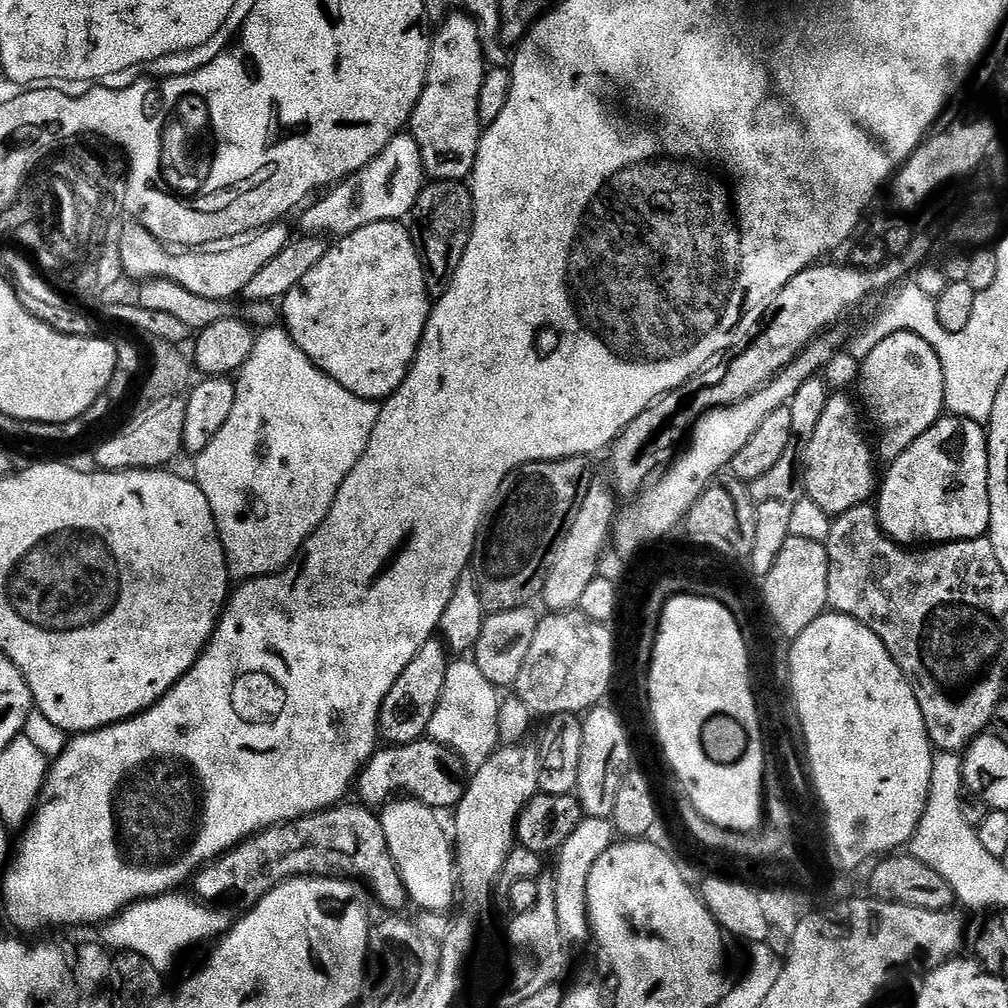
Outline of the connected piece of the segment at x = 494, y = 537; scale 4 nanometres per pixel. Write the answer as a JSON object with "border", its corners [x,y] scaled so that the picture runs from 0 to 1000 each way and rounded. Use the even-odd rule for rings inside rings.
{"border":[[[566,452],[561,456],[542,456],[534,460],[519,460],[516,464],[511,464],[503,474],[498,478],[498,482],[490,490],[490,494],[484,500],[484,510],[476,518],[476,529],[472,531],[472,541],[468,547],[466,557],[466,570],[472,575],[474,581],[474,589],[478,593],[478,601],[481,608],[497,607],[498,605],[510,605],[511,603],[519,603],[529,598],[528,594],[535,592],[540,586],[540,578],[542,577],[542,569],[546,569],[546,562],[550,562],[550,554],[554,550],[554,546],[558,542],[561,530],[565,526],[565,518],[569,518],[569,514],[573,510],[573,506],[577,502],[577,494],[581,490],[585,479],[585,471],[583,472],[584,457],[578,452]]]}

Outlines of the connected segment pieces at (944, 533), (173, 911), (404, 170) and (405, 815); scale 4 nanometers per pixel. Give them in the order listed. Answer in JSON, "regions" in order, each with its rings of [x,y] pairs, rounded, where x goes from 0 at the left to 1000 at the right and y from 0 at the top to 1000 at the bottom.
{"regions":[[[[938,412],[915,435],[908,437],[891,455],[880,461],[881,469],[876,469],[875,479],[871,484],[871,496],[868,501],[869,511],[873,514],[873,524],[887,539],[894,542],[928,542],[930,540],[945,540],[947,536],[971,536],[979,529],[982,522],[982,490],[980,489],[980,430],[977,422],[967,421],[961,417],[953,417],[950,413]]],[[[164,887],[146,893],[136,893],[133,897],[128,897],[118,909],[114,909],[112,913],[106,914],[102,918],[103,924],[102,936],[108,941],[116,944],[132,944],[147,952],[153,959],[166,962],[175,956],[175,951],[186,942],[189,937],[202,937],[205,933],[213,934],[215,931],[222,928],[228,920],[228,912],[222,905],[213,905],[213,900],[207,899],[205,896],[199,895],[197,892],[189,891],[186,893],[180,887]]],[[[405,133],[392,135],[360,169],[324,188],[297,211],[298,226],[302,229],[299,231],[306,236],[321,236],[326,230],[329,236],[336,236],[371,220],[400,219],[408,214],[411,200],[415,200],[415,192],[422,182],[421,166],[412,139]]],[[[393,792],[380,799],[376,807],[379,815],[379,823],[383,827],[383,839],[391,851],[391,855],[397,864],[397,870],[401,881],[405,884],[406,894],[414,897],[415,902],[421,905],[445,904],[447,897],[454,893],[454,870],[452,867],[452,846],[450,844],[450,833],[442,822],[437,818],[434,803],[425,802],[418,794],[408,792]]]]}

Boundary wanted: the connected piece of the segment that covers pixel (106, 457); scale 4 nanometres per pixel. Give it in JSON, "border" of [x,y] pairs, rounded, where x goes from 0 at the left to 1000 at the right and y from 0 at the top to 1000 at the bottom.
{"border":[[[169,395],[155,399],[147,406],[134,410],[128,421],[123,421],[108,437],[103,437],[95,444],[96,465],[105,468],[128,468],[131,464],[162,465],[175,451],[180,451],[183,443],[181,423],[185,423],[185,396]]]}

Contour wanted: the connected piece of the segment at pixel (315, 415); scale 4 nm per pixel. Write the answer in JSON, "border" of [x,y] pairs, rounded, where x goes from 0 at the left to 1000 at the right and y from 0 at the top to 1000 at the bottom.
{"border":[[[278,323],[266,325],[262,330],[259,328],[255,332],[252,347],[248,347],[248,355],[244,355],[244,359],[233,374],[233,379],[234,390],[232,391],[232,404],[228,406],[228,415],[224,415],[220,427],[216,427],[216,431],[212,431],[212,438],[208,438],[208,442],[204,442],[204,446],[193,449],[194,469],[192,469],[192,475],[200,486],[200,490],[204,490],[204,498],[208,498],[208,506],[212,510],[212,518],[216,522],[218,537],[224,550],[227,572],[231,576],[241,577],[255,575],[258,571],[272,571],[274,568],[282,566],[298,551],[298,544],[305,538],[306,532],[312,530],[312,526],[315,526],[315,522],[321,517],[323,510],[327,510],[327,502],[331,502],[335,482],[339,482],[339,478],[343,478],[343,470],[347,470],[347,466],[351,466],[351,462],[355,462],[355,454],[359,454],[359,450],[363,446],[363,438],[367,438],[367,431],[375,419],[377,401],[372,397],[355,395],[351,391],[347,391],[347,387],[335,383],[335,379],[331,379],[331,375],[327,375],[319,367],[315,367],[308,359],[308,355],[304,355],[304,351],[300,351],[300,347],[296,347],[294,340]]]}

